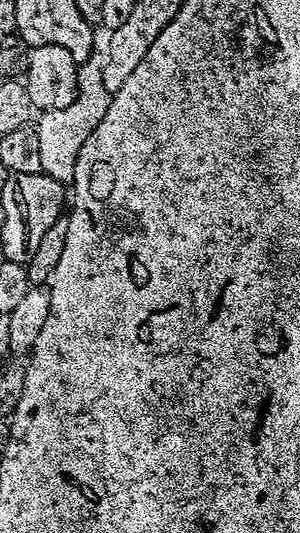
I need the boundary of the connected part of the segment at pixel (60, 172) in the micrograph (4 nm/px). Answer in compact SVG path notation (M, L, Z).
M93 53L87 62L79 66L73 105L66 111L45 114L41 118L44 120L41 121L40 128L35 132L38 137L38 153L42 156L42 169L47 178L52 178L56 183L71 184L80 150L108 114L109 102L110 96L104 84L104 65L101 56Z

